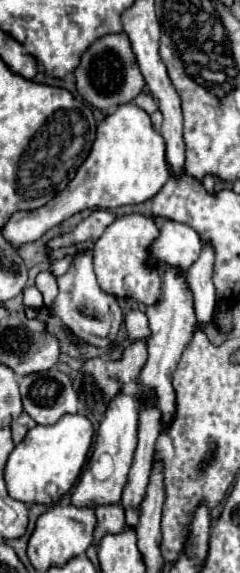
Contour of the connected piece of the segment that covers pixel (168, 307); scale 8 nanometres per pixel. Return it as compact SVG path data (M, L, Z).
M168 265L162 277L162 301L156 303L156 307L146 309L148 321L150 321L150 339L148 339L148 361L142 369L142 373L136 379L136 391L134 399L140 407L152 399L152 407L156 407L162 417L162 425L172 421L174 409L176 409L176 395L172 389L172 373L176 371L176 365L180 361L182 351L188 347L194 335L196 327L196 311L194 311L194 297L190 291L190 285L186 281L186 273L180 273L176 267Z

